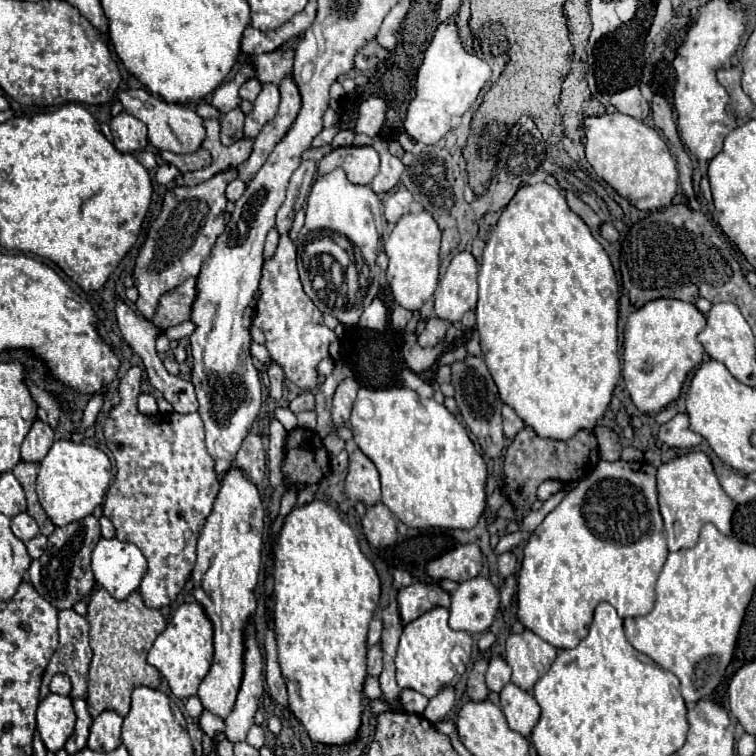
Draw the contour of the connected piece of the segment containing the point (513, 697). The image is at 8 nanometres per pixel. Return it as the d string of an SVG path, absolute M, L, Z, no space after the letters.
M509 682L501 690L501 708L509 722L509 728L513 732L529 738L531 730L539 722L539 714L541 714L537 700L529 692L525 692Z

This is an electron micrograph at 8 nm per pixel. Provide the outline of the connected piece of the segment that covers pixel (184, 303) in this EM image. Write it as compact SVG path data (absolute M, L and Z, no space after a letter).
M195 278L185 280L179 288L165 294L157 306L153 324L161 330L177 326L191 318L191 302L195 302Z

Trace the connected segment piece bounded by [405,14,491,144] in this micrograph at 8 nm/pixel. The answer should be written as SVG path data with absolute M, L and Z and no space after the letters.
M453 14L447 22L441 22L435 30L435 36L425 50L423 64L417 72L415 98L409 104L405 130L407 134L421 144L437 144L455 122L473 106L481 88L487 84L491 76L491 68L479 56L469 54L459 38L457 14Z

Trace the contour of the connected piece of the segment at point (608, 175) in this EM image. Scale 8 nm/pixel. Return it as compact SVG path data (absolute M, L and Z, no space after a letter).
M627 114L589 116L585 126L585 154L593 170L639 210L657 210L671 204L677 192L677 162L661 134Z

